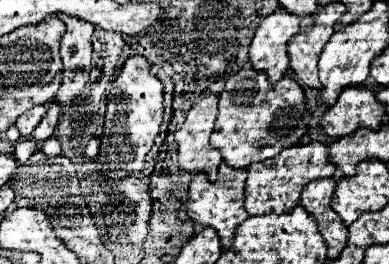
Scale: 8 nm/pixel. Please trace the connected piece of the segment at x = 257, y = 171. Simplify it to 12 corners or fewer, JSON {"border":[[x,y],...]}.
{"border":[[317,141],[249,165],[249,215],[287,213],[303,187],[333,177]]}

